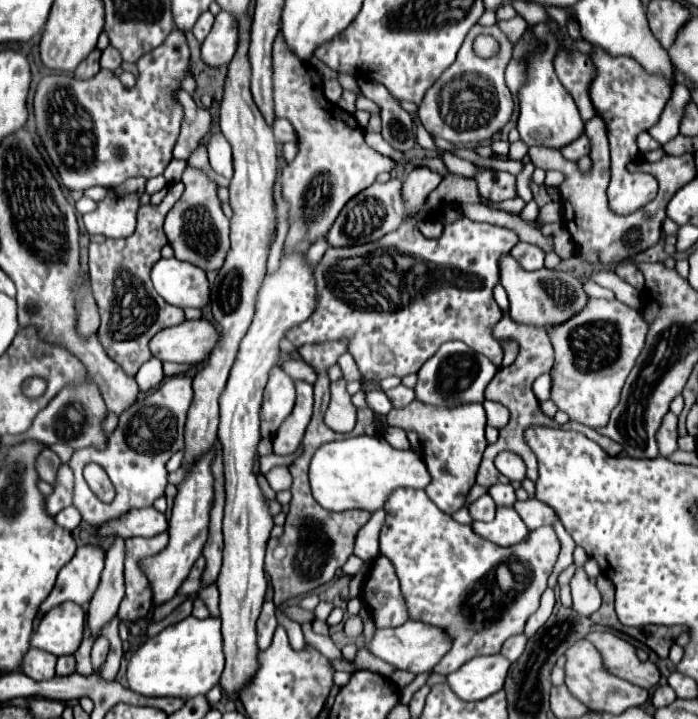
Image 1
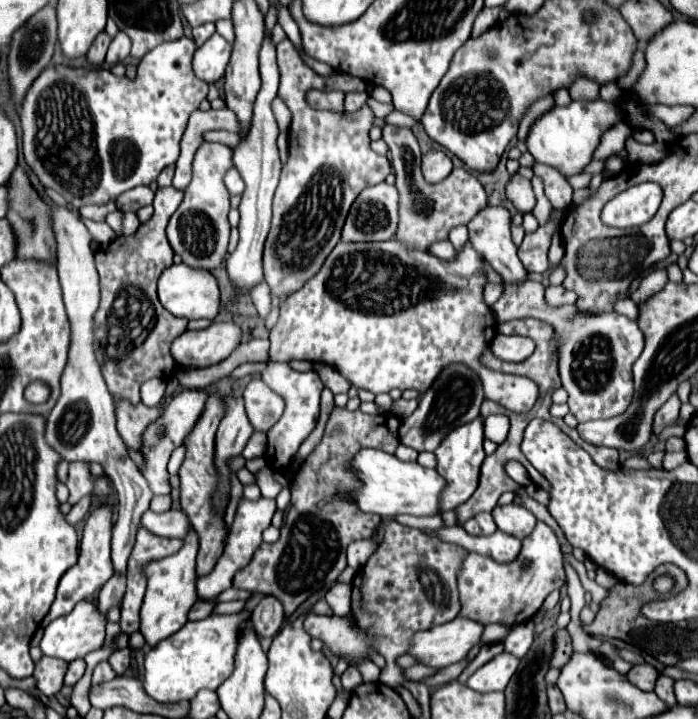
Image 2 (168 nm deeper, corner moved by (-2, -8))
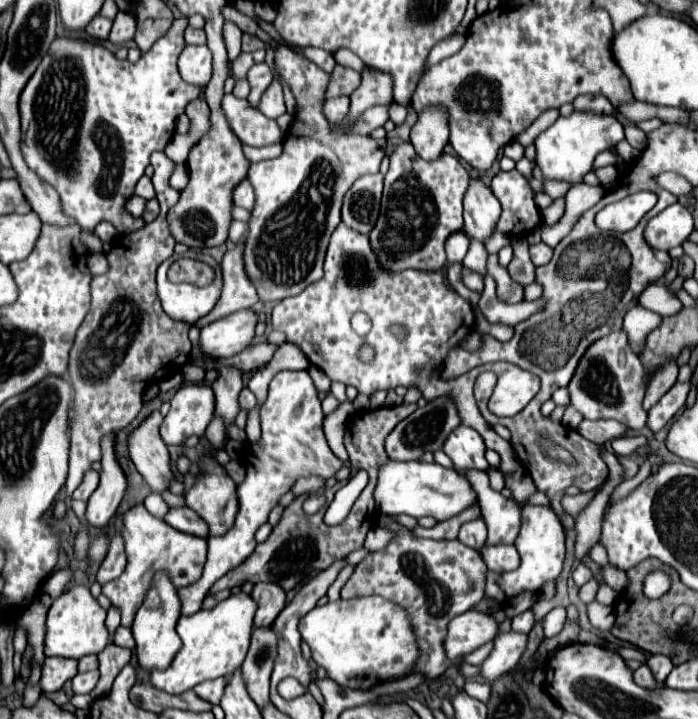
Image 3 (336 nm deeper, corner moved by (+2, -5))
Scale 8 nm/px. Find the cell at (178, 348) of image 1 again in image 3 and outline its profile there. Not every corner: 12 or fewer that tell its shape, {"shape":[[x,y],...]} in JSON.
{"shape":[[239,310],[201,328],[199,350],[227,358],[253,342],[257,314]]}

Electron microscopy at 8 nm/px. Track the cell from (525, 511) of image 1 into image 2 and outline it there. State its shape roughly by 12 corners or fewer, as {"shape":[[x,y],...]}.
{"shape":[[517,503],[491,511],[499,531],[525,539],[537,523]]}

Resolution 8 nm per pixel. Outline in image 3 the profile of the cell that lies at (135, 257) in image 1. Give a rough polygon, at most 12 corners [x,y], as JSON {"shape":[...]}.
{"shape":[[151,156],[159,216],[119,234],[69,360],[67,498],[149,382],[189,362],[155,270],[173,254],[173,162]]}

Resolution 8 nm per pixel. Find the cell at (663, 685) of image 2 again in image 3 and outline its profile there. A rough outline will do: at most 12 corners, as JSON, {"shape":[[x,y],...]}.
{"shape":[[663,654],[649,656],[651,668],[659,686],[673,670],[671,660]]}

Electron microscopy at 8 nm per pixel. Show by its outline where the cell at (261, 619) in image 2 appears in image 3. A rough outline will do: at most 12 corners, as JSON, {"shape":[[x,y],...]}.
{"shape":[[277,584],[253,586],[255,626],[267,628],[285,608],[285,592]]}

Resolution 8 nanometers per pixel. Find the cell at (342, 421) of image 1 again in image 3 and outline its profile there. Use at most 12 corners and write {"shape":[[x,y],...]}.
{"shape":[[309,366],[313,384],[321,392],[331,390],[331,380],[317,366]]}

